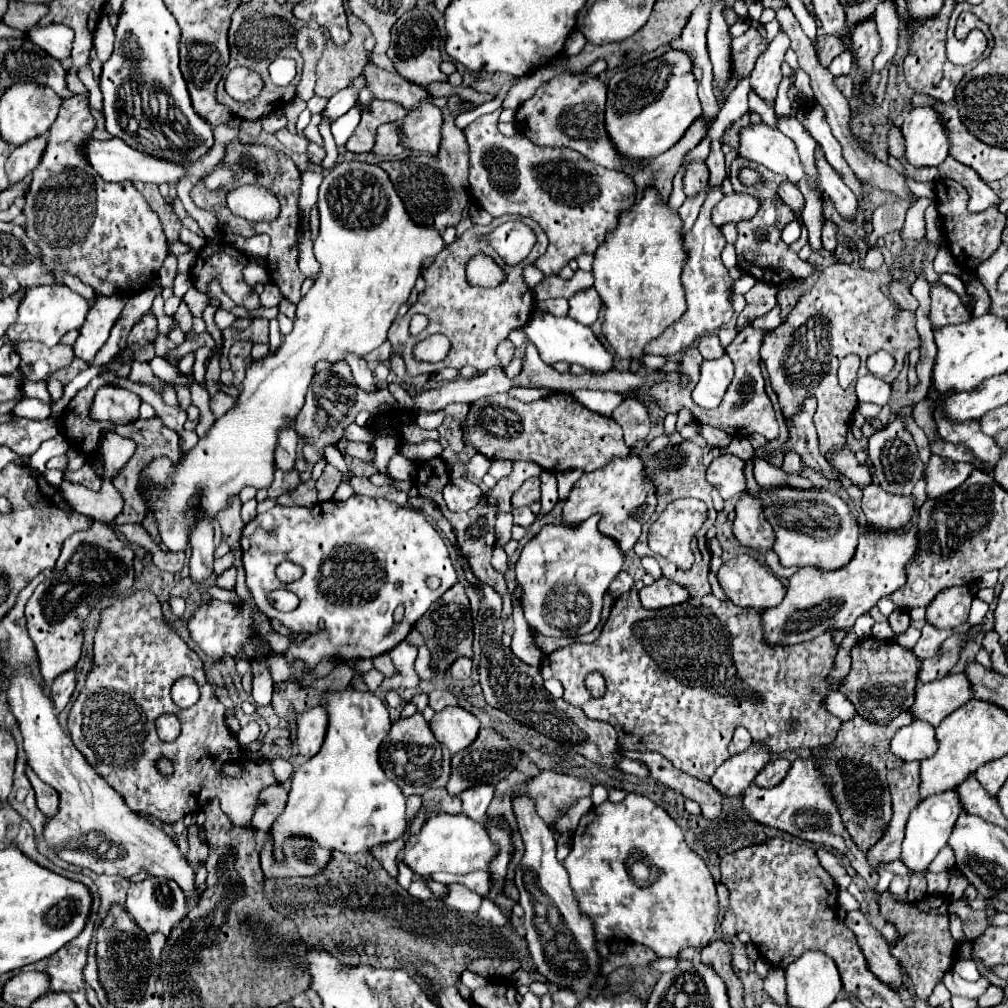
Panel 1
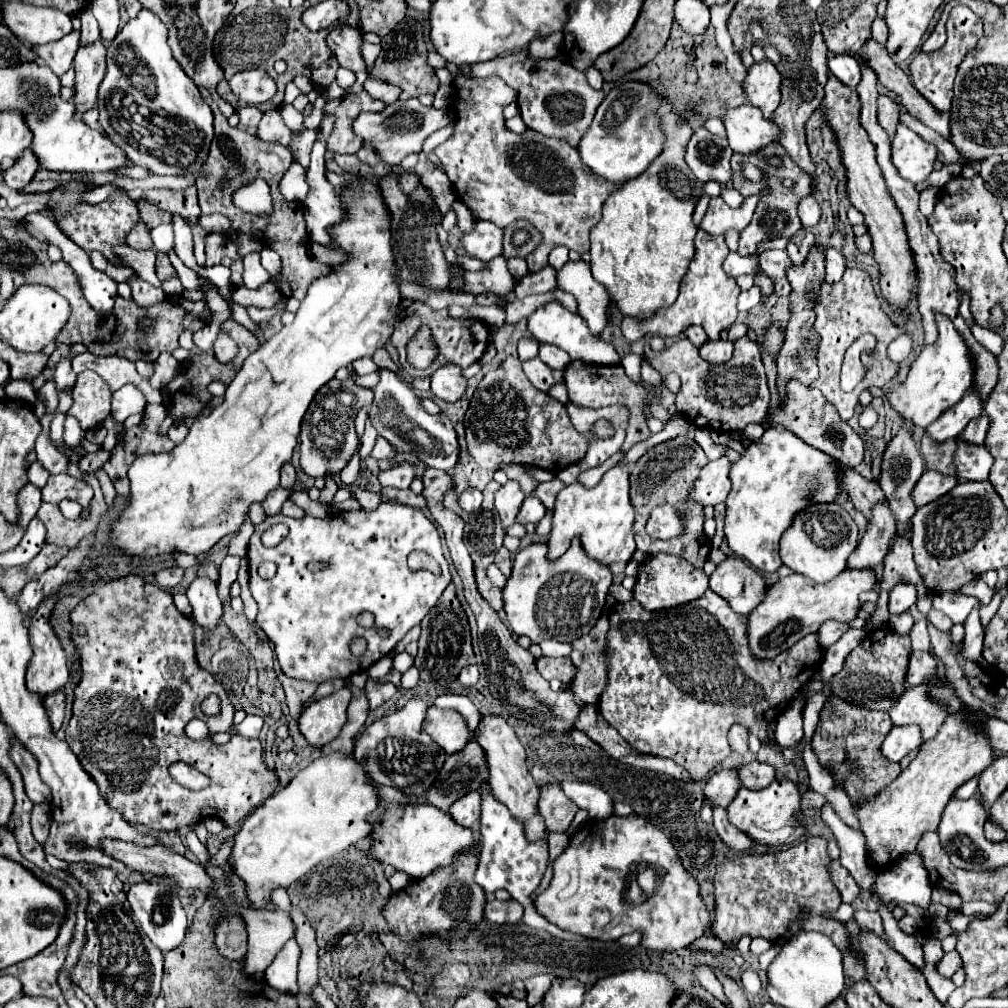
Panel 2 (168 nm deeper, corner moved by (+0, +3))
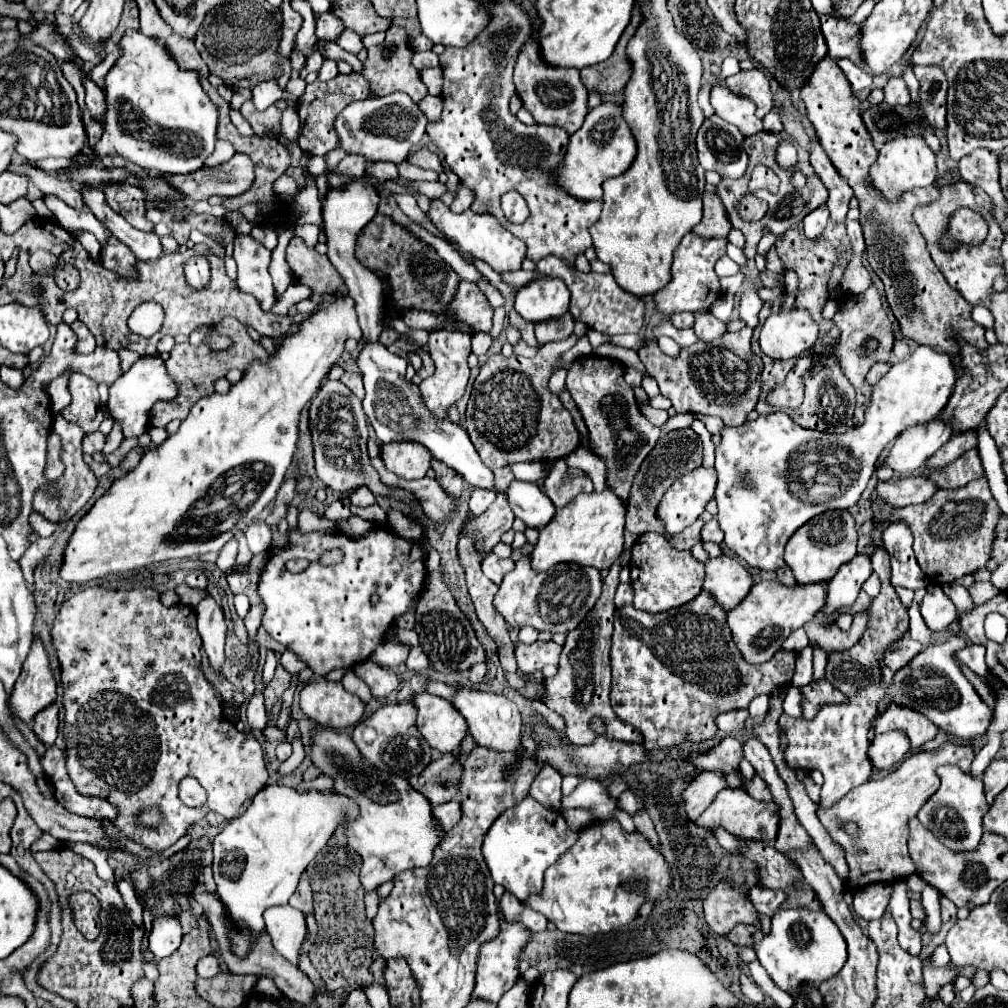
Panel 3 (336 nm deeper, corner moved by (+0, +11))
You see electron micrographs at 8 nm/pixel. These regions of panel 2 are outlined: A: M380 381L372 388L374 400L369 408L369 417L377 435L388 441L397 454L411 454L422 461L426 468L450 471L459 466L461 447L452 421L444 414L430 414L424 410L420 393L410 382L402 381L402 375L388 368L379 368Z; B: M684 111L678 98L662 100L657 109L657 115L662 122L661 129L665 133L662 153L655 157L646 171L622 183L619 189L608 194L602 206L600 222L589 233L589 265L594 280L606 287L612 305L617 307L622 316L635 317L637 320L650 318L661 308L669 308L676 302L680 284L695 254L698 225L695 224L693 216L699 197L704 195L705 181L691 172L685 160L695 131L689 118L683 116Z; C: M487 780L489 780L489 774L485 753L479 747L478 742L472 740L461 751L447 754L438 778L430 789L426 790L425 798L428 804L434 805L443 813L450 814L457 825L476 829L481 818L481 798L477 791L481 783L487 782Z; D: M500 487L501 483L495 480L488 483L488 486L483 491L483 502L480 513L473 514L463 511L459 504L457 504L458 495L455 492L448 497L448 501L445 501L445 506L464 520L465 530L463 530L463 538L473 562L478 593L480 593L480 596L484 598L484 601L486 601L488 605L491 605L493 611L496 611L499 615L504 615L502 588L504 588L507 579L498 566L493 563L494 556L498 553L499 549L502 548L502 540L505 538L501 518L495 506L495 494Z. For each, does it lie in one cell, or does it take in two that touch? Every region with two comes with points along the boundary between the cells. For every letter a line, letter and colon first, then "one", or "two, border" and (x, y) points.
A: one
B: one
C: two, border (476, 792), (473, 790), (460, 796), (448, 808), (447, 812)
D: two, border (492, 562), (485, 569), (485, 576), (495, 586), (501, 588)

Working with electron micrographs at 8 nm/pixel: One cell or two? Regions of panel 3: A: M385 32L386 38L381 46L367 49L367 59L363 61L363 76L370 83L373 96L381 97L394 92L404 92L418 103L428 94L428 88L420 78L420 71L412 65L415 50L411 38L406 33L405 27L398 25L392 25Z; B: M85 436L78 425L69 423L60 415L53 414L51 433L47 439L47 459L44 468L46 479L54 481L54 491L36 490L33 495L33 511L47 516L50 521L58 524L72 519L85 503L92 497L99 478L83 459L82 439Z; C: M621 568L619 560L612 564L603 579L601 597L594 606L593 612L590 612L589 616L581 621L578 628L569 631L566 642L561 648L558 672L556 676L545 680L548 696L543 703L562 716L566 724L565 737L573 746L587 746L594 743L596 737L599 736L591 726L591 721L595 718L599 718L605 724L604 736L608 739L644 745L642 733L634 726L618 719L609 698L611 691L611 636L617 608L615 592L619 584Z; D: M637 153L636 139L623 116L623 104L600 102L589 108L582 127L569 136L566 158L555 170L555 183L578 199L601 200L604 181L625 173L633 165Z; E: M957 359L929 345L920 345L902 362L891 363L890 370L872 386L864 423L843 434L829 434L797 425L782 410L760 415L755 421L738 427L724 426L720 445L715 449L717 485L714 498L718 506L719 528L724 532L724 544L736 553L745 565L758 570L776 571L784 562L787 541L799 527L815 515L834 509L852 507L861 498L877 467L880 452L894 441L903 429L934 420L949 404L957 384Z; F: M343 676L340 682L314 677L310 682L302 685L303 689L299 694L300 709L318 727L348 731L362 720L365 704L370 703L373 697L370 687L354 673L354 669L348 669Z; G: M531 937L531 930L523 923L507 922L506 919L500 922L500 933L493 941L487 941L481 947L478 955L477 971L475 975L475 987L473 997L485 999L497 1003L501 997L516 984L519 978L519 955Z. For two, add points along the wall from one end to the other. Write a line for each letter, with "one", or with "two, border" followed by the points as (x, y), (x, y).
A: one
B: two, border (51, 431), (53, 430), (60, 439), (59, 459), (62, 463), (62, 471), (54, 481)
C: one
D: one
E: one
F: two, border (341, 682), (344, 687), (355, 694), (364, 704)
G: one

